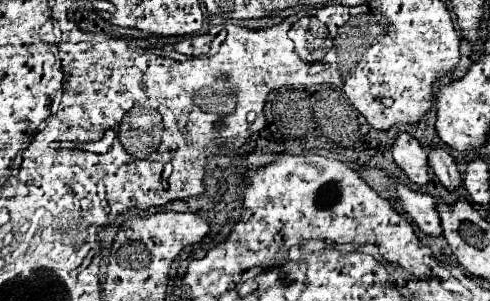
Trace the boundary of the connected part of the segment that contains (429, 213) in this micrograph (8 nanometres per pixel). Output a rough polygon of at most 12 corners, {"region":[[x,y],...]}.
{"region":[[391,182],[403,210],[425,234],[439,236],[441,224],[431,194]]}

